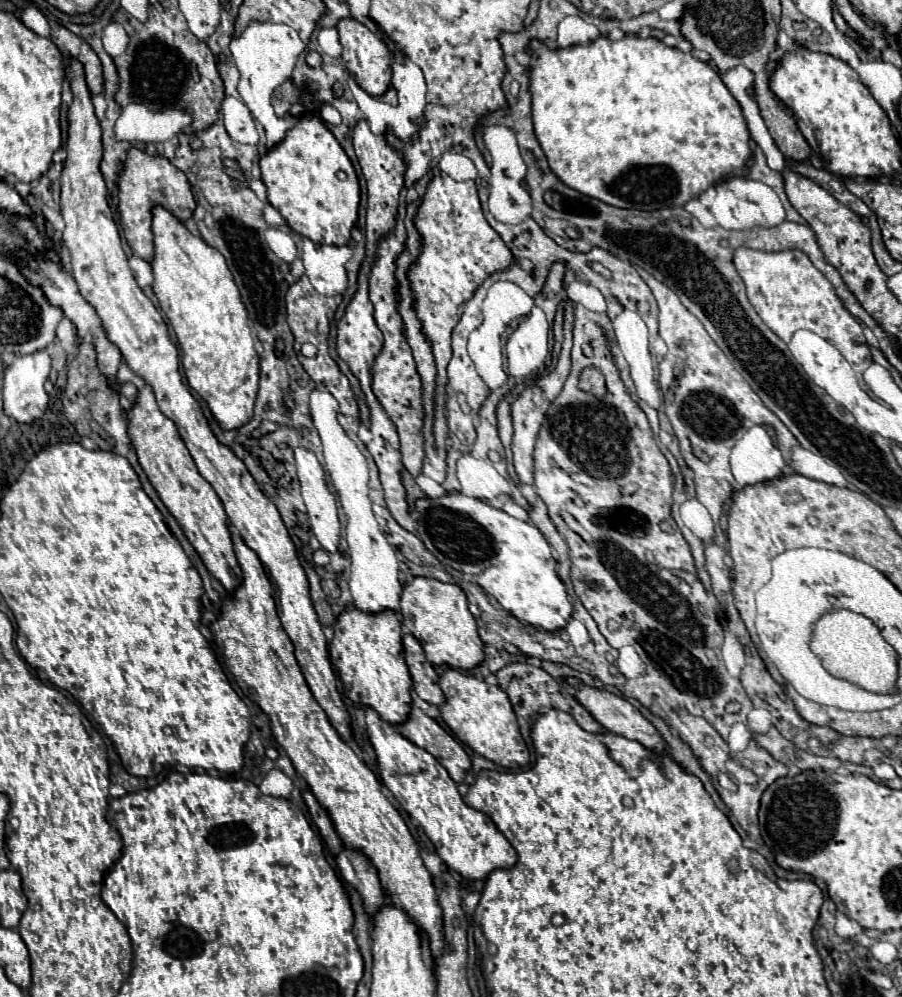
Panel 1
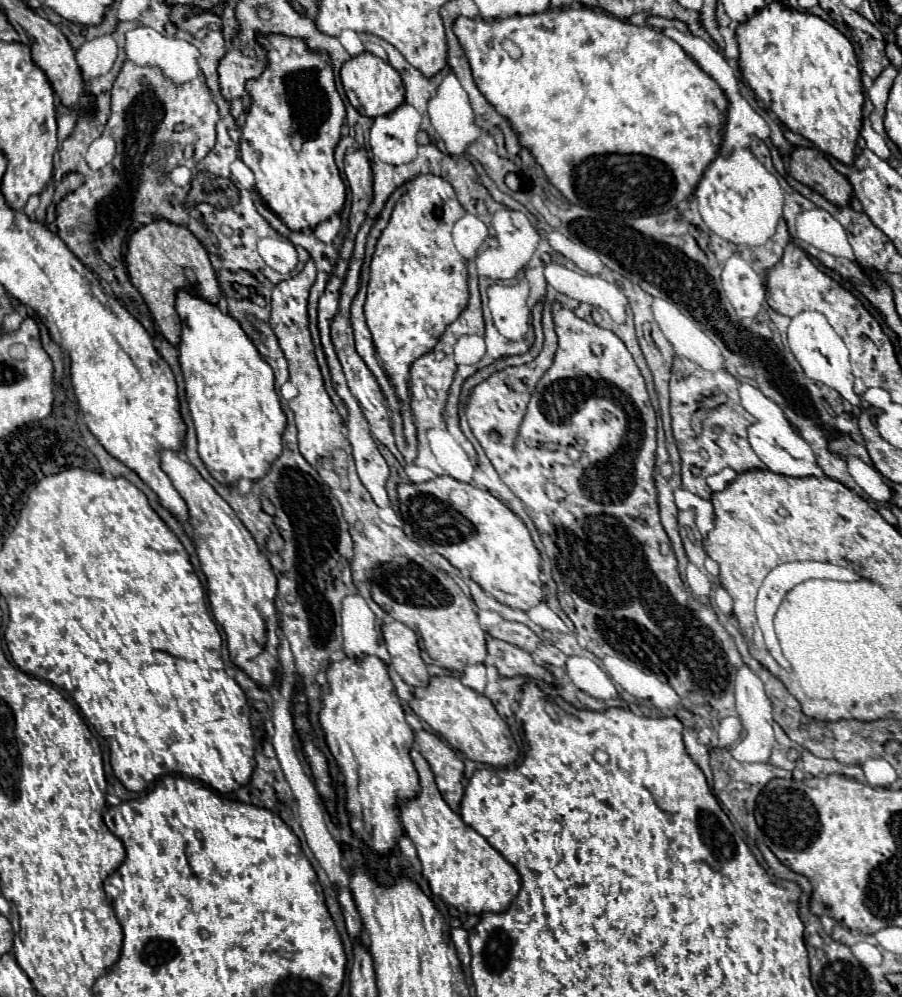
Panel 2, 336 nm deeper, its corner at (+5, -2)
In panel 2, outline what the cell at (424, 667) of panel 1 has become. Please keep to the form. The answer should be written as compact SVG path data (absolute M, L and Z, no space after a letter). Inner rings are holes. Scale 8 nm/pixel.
M388 621L382 625L382 637L388 653L392 655L392 667L410 687L426 687L428 671L426 663L420 657L418 637L400 621Z

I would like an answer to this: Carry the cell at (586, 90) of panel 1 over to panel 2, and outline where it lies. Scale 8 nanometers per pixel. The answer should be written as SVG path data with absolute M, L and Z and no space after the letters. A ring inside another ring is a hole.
M588 7L548 9L544 13L512 15L512 17L494 19L494 21L484 21L482 17L470 19L470 17L460 15L460 17L456 17L452 29L466 53L474 81L476 81L478 89L482 91L482 95L488 99L488 103L502 117L508 119L510 127L518 135L518 143L534 155L536 163L544 169L548 181L574 205L592 209L600 215L620 215L620 217L644 217L644 215L666 213L670 207L676 207L678 203L688 199L688 195L696 189L704 169L716 159L716 155L720 151L728 99L726 99L724 91L716 85L716 81L710 75L706 75L700 69L700 65L676 41L668 39L660 31L654 31L650 27L636 27L636 25L624 23L622 19L608 15L608 13L594 13ZM504 39L510 39L520 49L518 57L512 57L506 51Z

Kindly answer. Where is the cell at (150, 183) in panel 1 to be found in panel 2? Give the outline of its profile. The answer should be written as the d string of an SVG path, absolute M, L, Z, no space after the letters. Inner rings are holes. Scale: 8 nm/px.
M158 219L138 229L130 237L126 263L132 285L140 291L142 299L146 301L148 311L156 321L162 337L174 347L180 343L180 317L174 309L176 293L188 291L190 295L202 297L214 305L220 299L218 279L202 243L186 227L172 225L166 219Z

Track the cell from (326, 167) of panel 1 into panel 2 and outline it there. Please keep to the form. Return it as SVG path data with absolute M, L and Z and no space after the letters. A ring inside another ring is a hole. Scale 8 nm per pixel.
M258 33L256 41L266 49L268 63L256 79L246 83L252 105L246 113L244 125L240 127L240 159L252 169L260 199L282 219L288 229L314 229L318 223L330 219L342 209L346 193L334 163L334 147L342 137L346 107L334 85L330 55L314 51L306 45L306 41L298 37L286 37L282 33Z

